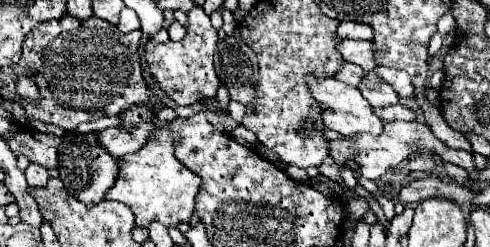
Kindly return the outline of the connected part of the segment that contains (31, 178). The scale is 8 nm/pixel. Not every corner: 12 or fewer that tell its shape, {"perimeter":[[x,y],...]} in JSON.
{"perimeter":[[43,165],[25,169],[31,187],[45,187],[49,173]]}

